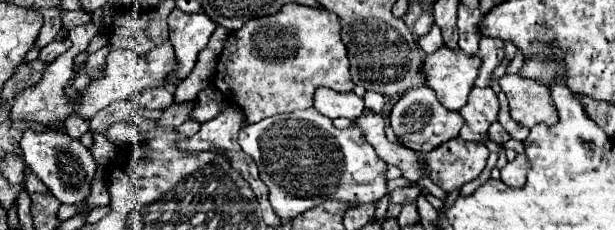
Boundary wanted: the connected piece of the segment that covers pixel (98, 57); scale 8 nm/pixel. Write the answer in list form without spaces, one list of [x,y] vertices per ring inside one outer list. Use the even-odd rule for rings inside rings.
[[[108,42],[104,48],[100,48],[98,52],[94,52],[94,54],[90,54],[90,56],[88,56],[86,70],[88,70],[88,74],[90,74],[90,78],[92,78],[92,80],[100,78],[100,72],[98,72],[98,68],[100,68],[100,66],[104,66],[104,60],[106,60],[108,52],[110,52],[110,42]]]

